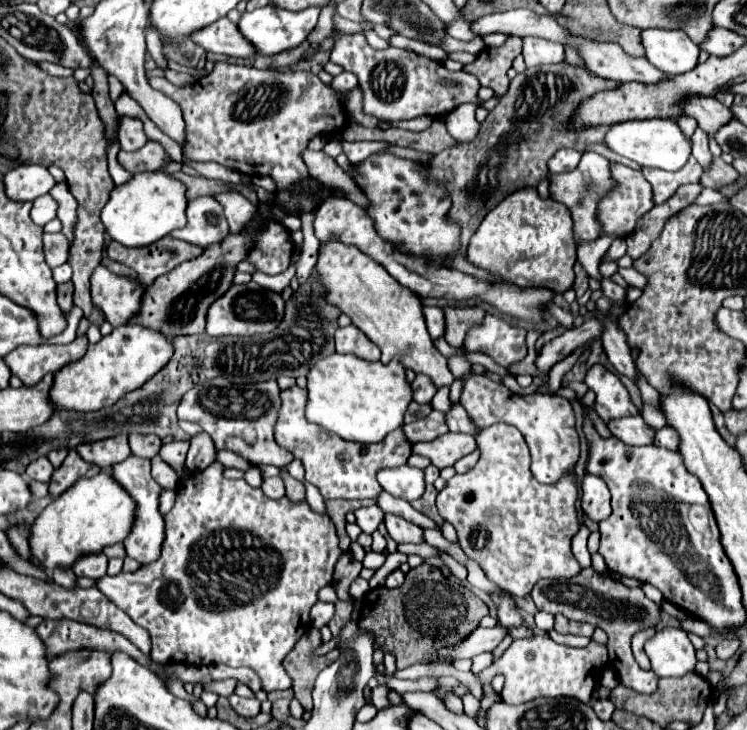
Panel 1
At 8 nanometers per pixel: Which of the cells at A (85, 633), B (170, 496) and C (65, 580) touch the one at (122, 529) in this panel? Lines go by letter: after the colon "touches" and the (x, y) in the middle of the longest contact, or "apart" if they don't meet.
A: apart
B: apart
C: touches (61, 570)

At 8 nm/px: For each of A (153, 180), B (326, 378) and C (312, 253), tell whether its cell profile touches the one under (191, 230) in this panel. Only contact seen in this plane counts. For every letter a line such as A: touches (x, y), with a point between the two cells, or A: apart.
A: touches (186, 219)
B: apart
C: apart

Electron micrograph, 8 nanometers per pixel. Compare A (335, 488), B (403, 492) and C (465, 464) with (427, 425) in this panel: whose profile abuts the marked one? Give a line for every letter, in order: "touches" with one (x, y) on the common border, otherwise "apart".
A: touches (405, 437)
B: apart
C: apart

